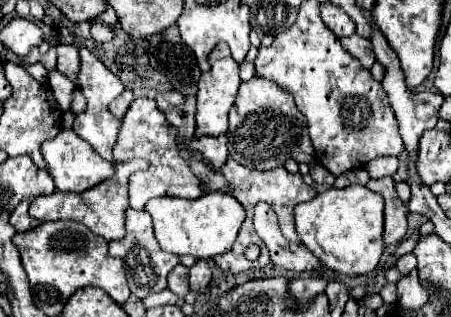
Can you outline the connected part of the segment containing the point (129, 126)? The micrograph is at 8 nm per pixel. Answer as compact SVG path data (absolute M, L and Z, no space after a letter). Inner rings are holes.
M136 98L126 116L122 118L122 128L118 132L118 140L112 152L112 162L126 162L132 158L144 158L150 162L146 172L138 172L130 176L130 206L134 210L144 210L144 204L156 196L176 196L176 198L200 198L202 188L200 180L192 174L186 160L180 158L176 146L178 130L166 122L164 112L150 98Z

